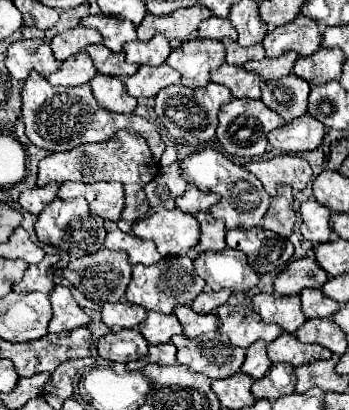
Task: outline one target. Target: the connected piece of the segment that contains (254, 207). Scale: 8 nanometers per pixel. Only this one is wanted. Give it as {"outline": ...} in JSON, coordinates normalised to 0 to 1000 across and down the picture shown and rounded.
{"outline":[[[607,361],[567,366],[550,380],[527,385],[516,395],[516,424],[533,444],[556,449],[579,468],[630,473],[630,493],[619,502],[607,502],[596,517],[613,532],[642,537],[653,561],[665,561],[665,556],[711,561],[711,556],[745,551],[745,537],[756,532],[756,522],[774,502],[774,488],[779,488],[728,424],[716,424],[699,405],[682,405],[682,400],[659,395],[642,376],[630,376],[625,366],[607,366]]]}

